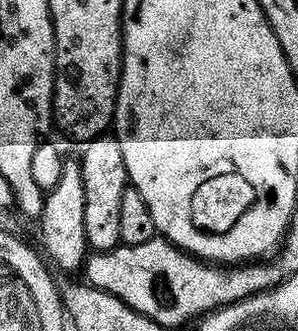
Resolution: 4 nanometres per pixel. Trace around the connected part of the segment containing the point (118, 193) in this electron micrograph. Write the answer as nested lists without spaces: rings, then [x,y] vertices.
[[[115,135],[95,137],[93,141],[83,142],[82,149],[84,149],[84,154],[79,154],[78,160],[82,167],[82,187],[86,190],[85,222],[88,248],[98,253],[109,253],[120,244],[118,230],[120,208],[122,208],[122,191],[130,188],[128,172],[126,171],[126,159],[122,159],[122,147]]]

